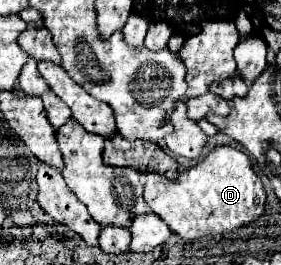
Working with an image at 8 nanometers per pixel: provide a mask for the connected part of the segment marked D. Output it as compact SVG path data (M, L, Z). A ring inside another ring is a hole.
M219 145L213 151L209 151L205 157L197 161L197 165L185 169L179 173L177 179L167 179L159 173L145 173L145 191L143 191L145 203L153 213L157 213L173 233L181 235L183 239L199 239L203 235L219 235L233 231L241 225L249 225L255 221L265 207L265 191L261 185L259 175L253 171L249 157L229 145Z

